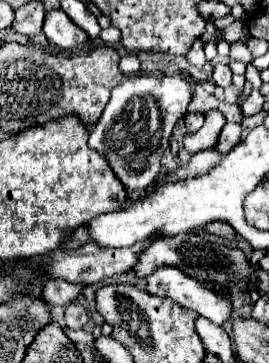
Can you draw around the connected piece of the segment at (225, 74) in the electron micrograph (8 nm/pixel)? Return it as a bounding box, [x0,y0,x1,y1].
[212,64,232,88]

